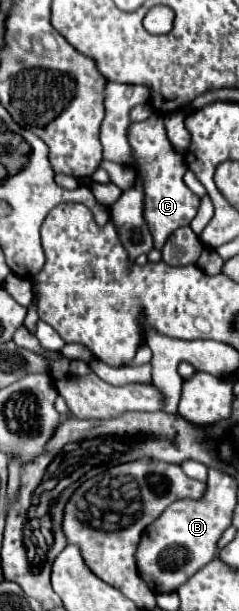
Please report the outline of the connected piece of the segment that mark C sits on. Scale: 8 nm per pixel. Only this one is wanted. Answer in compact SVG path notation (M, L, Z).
M152 114L148 120L132 124L128 138L144 176L144 192L146 192L144 214L154 236L154 248L162 250L164 242L174 230L178 230L180 226L188 226L192 222L192 218L198 212L200 198L184 184L186 162L170 144L164 128L164 118L160 114Z

